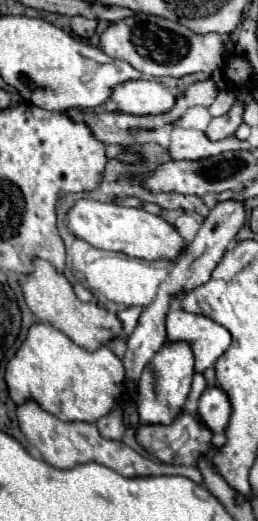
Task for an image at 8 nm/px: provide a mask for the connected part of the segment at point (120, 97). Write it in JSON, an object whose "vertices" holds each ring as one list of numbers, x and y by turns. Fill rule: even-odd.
{"vertices":[[157,79,127,81,113,89,111,101,117,103,119,111,129,115,161,115,173,109,175,93,169,91]]}

